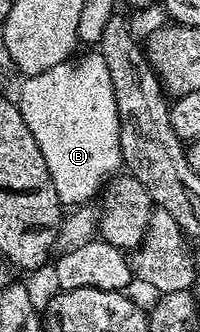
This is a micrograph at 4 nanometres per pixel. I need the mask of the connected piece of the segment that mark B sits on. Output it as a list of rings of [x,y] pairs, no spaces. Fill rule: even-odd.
[[[96,52],[80,55],[26,78],[18,96],[19,110],[43,153],[57,198],[66,208],[77,208],[93,201],[122,164],[119,116],[106,59]]]

